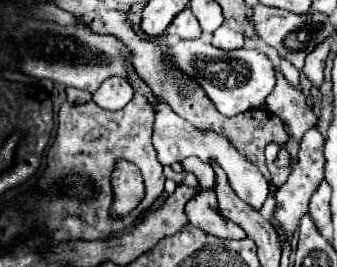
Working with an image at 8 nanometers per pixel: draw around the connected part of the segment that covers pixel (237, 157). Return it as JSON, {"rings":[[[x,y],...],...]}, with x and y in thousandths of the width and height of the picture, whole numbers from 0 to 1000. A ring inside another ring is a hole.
{"rings":[[[463,371],[463,446],[457,446],[451,536],[457,536],[457,558],[469,566],[469,603],[481,618],[510,618],[522,603],[540,603],[552,588],[564,588],[564,581],[593,588],[605,610],[641,610],[641,618],[653,618],[671,640],[677,678],[682,678],[694,723],[724,760],[736,760],[754,783],[772,783],[777,760],[789,753],[789,738],[801,730],[795,678],[783,670],[783,655],[766,640],[766,625],[754,610],[742,610],[718,573],[706,573],[688,551],[688,536],[682,536],[677,513],[665,513],[653,498],[635,498],[635,491],[599,491],[599,483],[570,476],[552,446],[528,438],[499,401],[499,386],[481,386],[475,371]]]}

